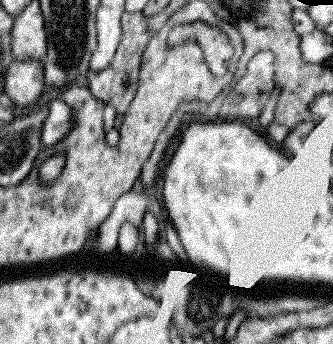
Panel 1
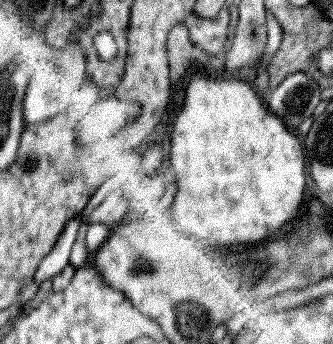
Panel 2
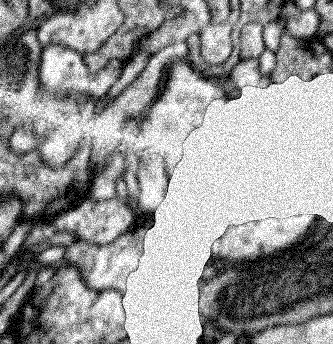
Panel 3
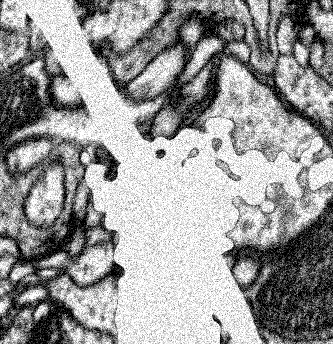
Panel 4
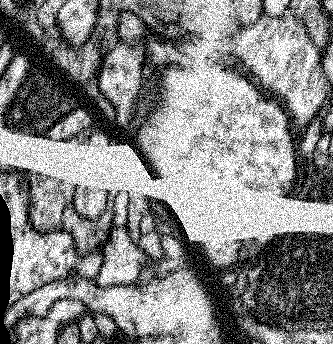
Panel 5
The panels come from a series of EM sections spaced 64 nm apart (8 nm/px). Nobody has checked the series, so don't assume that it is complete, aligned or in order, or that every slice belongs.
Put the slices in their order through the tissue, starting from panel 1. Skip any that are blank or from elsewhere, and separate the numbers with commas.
1, 2, 3, 4, 5

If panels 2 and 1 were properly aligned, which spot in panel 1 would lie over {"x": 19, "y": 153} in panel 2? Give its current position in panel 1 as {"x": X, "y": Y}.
{"x": 34, "y": 172}

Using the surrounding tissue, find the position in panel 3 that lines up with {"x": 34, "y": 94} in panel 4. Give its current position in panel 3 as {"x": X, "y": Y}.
{"x": 35, "y": 61}

